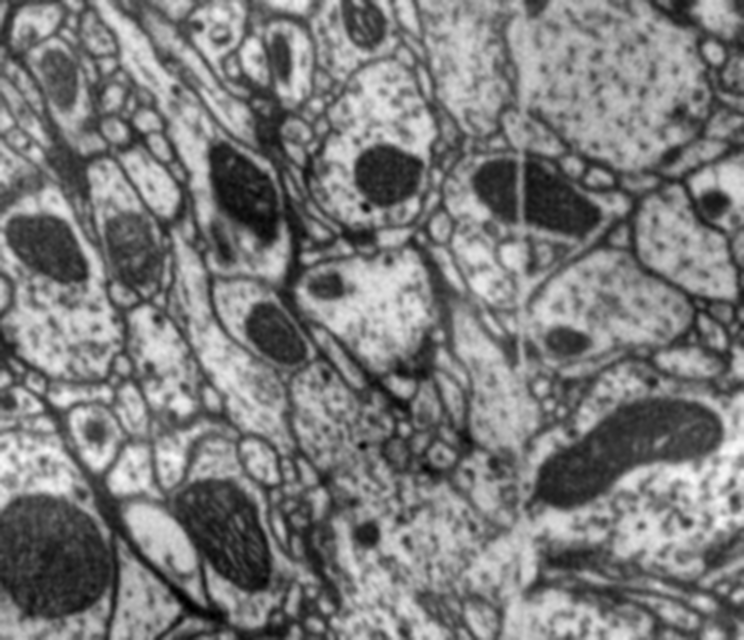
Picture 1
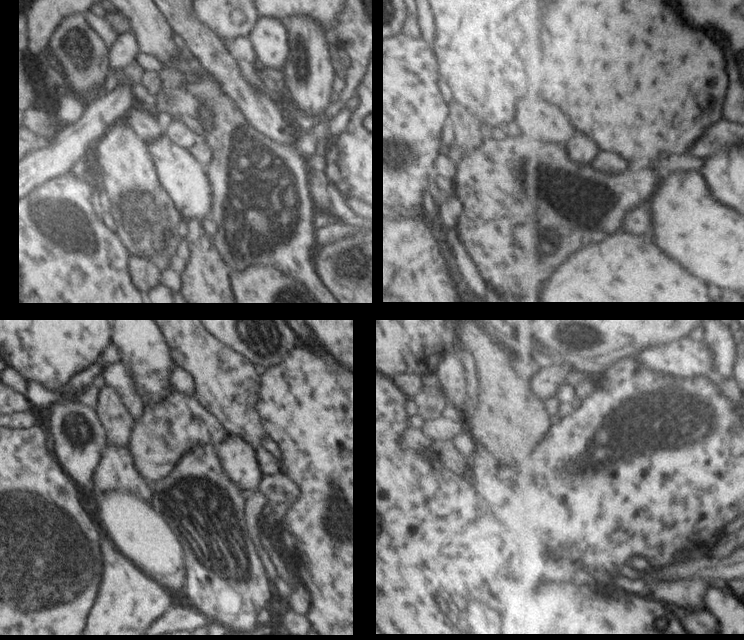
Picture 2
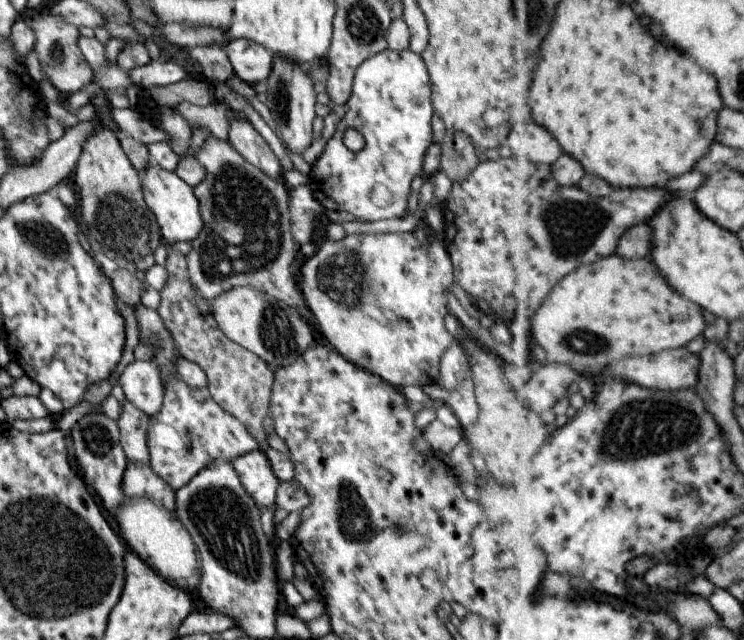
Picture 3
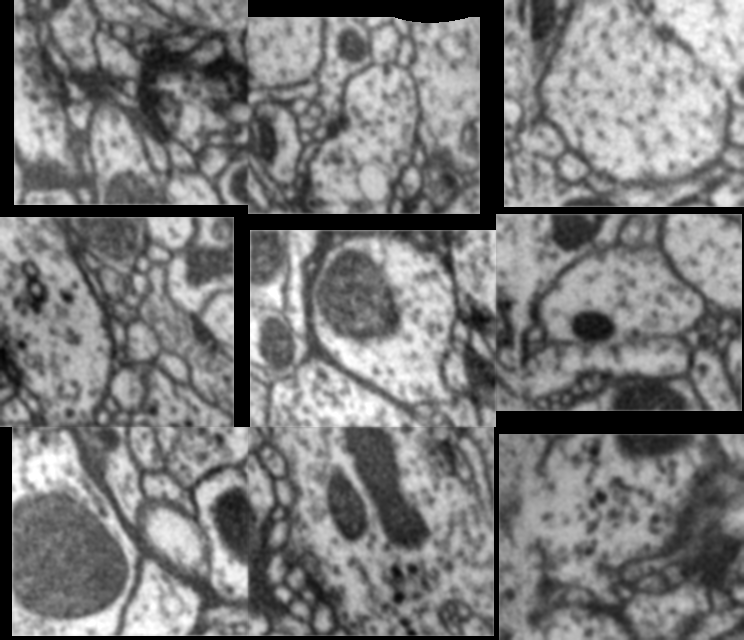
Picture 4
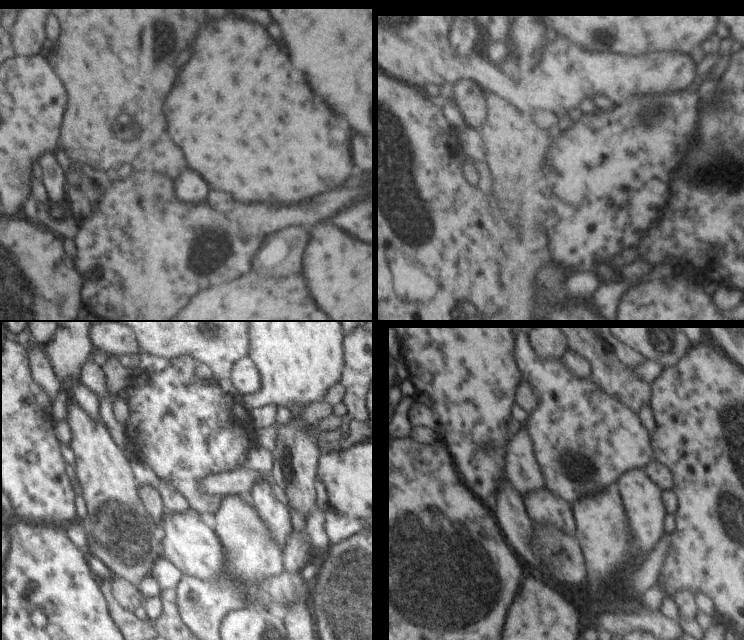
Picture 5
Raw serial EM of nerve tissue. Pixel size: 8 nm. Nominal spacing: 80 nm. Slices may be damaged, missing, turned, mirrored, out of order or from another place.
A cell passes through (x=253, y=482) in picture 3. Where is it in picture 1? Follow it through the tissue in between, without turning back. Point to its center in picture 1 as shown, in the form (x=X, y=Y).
(x=259, y=459)

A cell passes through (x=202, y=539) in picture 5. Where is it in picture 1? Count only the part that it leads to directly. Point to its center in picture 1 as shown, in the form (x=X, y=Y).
(x=153, y=182)

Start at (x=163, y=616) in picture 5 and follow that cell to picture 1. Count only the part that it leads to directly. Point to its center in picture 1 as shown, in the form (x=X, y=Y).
(x=254, y=401)

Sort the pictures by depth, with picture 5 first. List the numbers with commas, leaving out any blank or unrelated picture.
5, 4, 3, 2, 1

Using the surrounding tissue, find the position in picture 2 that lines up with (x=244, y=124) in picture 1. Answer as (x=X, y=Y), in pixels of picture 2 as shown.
(x=262, y=107)

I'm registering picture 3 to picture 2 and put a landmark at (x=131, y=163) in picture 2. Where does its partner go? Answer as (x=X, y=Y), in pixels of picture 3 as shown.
(x=113, y=180)

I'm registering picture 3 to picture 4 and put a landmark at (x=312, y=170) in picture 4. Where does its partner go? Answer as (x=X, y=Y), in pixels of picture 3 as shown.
(x=328, y=153)

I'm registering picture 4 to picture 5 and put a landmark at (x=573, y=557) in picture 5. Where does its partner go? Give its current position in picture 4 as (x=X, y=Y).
(x=196, y=545)

